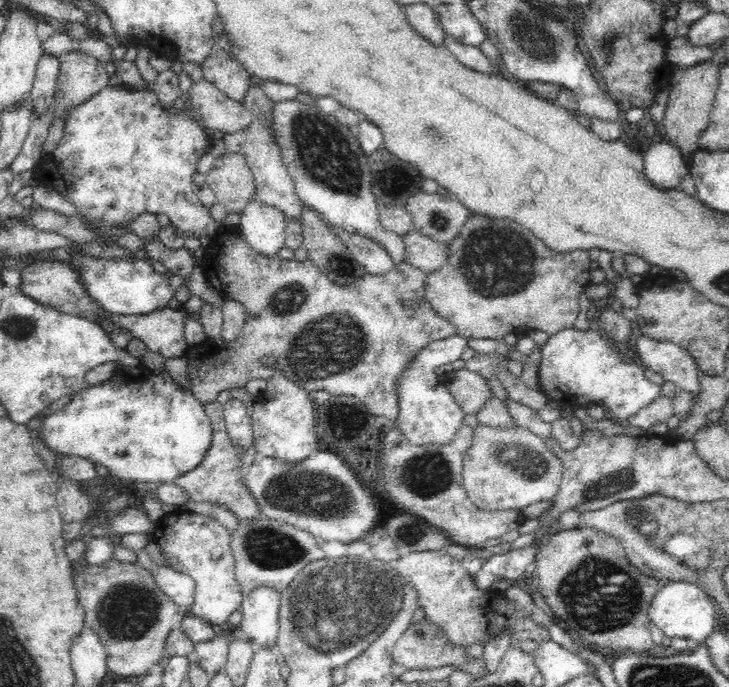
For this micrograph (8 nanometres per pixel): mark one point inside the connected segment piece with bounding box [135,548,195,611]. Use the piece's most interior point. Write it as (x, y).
(179, 587)

